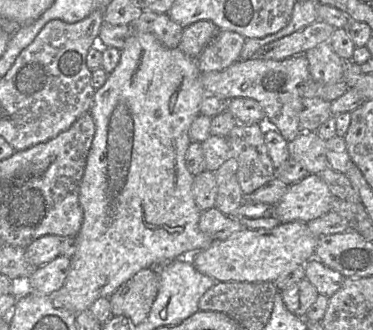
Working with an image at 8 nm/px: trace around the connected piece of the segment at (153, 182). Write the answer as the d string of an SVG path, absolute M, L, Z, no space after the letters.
M132 30L131 35L121 49L117 66L108 74L105 83L95 91L89 110L95 123L95 134L80 183L79 202L83 210L83 222L76 235L77 249L70 258L68 275L62 287L50 296L54 307L80 313L89 309L97 299L101 297L109 298L118 287L141 269L162 266L178 258L188 258L188 256L208 248L213 243L214 240L199 229L198 223L202 211L197 207L192 192L194 176L187 170L185 163L186 152L191 143L189 129L191 123L200 114L200 104L207 95L201 83L200 74L196 59L184 54L179 47L167 48L153 34Z

